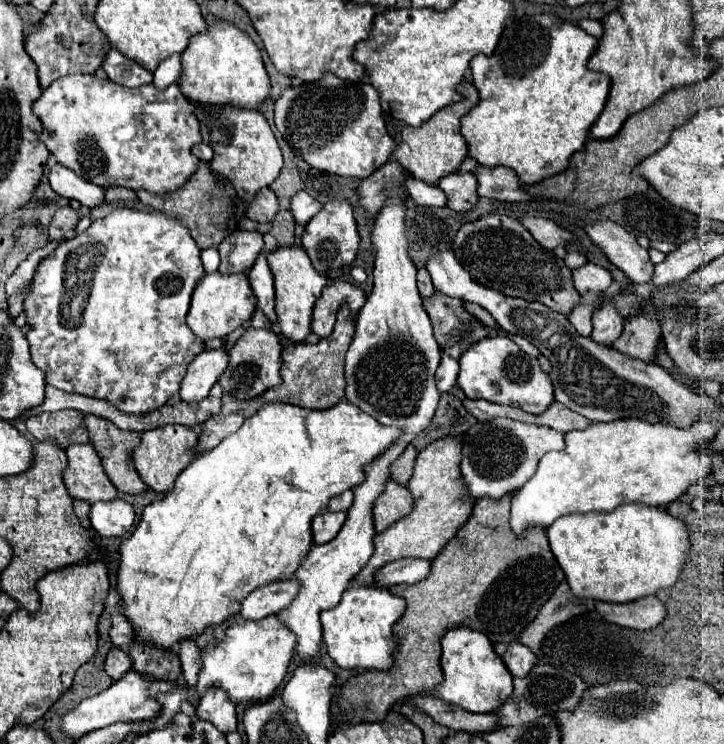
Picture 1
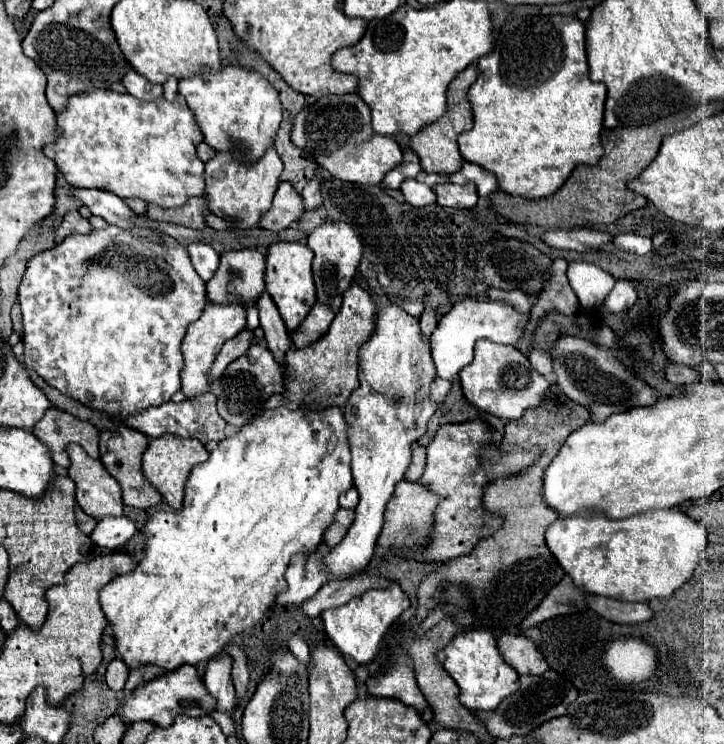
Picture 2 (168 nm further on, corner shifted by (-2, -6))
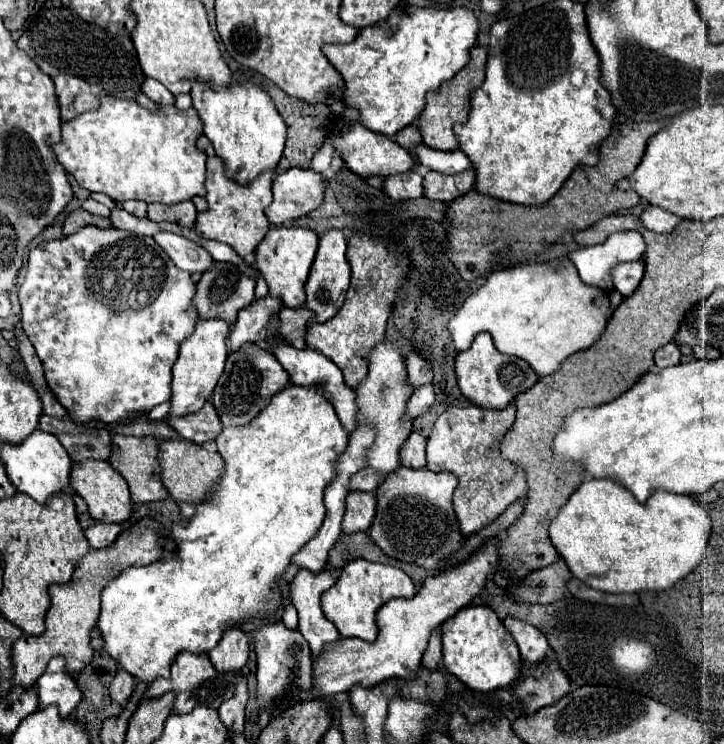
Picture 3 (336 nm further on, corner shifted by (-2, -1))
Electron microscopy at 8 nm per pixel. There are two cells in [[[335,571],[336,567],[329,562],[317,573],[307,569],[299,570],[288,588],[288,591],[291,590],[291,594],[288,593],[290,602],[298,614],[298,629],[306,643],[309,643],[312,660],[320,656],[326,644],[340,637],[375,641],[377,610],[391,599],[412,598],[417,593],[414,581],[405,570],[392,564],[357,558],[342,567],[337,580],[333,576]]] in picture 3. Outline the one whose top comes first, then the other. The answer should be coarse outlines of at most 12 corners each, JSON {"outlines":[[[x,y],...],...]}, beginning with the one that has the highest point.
{"outlines":[[[349,561],[321,596],[340,637],[375,641],[376,613],[412,598],[404,569]],[[336,567],[299,570],[290,583],[298,629],[312,653],[340,639],[321,607]]]}

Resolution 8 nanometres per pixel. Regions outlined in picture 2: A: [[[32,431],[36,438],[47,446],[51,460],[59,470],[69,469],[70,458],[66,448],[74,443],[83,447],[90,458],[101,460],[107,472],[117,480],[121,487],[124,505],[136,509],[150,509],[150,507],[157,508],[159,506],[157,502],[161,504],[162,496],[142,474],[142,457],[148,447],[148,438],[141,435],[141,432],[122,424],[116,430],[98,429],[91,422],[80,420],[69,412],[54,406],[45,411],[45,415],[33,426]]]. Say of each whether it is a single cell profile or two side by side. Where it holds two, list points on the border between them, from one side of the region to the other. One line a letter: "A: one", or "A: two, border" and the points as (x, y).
A: two, border (100, 429), (98, 435), (98, 458)

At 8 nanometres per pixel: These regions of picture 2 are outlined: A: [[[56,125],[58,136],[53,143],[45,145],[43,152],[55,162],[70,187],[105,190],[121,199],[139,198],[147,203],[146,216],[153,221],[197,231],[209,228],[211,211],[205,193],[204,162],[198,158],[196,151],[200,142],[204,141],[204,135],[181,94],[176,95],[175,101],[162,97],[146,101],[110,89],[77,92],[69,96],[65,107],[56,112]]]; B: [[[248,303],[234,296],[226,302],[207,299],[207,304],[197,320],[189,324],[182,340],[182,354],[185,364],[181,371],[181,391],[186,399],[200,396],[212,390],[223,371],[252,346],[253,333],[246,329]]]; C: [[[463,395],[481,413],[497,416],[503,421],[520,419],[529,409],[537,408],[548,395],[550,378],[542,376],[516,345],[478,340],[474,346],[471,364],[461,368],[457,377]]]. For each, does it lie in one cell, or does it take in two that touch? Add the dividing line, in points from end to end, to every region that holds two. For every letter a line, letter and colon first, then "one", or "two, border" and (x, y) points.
A: two, border (205, 195), (193, 195), (177, 207), (167, 208), (155, 203), (148, 205)
B: two, border (245, 329), (229, 339), (213, 358), (205, 372), (205, 377), (213, 384)
C: one

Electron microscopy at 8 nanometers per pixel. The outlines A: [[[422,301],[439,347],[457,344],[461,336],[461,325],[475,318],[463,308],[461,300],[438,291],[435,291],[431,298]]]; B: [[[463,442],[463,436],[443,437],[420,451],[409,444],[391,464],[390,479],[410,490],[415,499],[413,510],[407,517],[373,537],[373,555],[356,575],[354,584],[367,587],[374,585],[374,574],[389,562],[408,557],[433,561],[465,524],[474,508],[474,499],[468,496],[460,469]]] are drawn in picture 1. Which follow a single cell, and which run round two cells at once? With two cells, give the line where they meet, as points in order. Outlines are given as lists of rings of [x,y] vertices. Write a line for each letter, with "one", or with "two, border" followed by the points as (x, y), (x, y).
A: one
B: two, border (418, 451), (412, 473), (406, 485)

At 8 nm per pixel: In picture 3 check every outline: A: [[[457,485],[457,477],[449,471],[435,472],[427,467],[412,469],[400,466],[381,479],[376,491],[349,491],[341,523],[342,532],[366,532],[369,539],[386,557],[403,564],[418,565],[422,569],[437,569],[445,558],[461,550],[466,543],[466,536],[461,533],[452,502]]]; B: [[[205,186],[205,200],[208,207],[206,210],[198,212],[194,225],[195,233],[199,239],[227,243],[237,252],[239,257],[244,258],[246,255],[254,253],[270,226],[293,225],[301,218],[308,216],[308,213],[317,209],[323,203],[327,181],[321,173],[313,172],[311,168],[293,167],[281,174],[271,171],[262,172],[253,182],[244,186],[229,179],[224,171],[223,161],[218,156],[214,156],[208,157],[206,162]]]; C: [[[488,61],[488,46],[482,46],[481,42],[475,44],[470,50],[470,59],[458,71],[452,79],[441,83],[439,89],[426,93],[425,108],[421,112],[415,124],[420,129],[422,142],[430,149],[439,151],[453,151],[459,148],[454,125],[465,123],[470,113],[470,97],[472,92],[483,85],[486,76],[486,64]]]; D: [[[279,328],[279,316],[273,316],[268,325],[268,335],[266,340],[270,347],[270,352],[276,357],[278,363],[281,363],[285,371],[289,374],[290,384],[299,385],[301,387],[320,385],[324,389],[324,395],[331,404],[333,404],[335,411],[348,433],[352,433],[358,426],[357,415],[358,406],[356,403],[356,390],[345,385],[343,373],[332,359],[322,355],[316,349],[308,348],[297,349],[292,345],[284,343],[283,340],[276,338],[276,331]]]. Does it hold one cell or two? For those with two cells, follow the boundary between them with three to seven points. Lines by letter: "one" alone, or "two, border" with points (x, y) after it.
A: two, border (374, 491), (375, 511), (366, 531)
B: two, border (275, 173), (271, 181), (272, 200), (264, 210), (264, 215), (270, 225)
C: one
D: one

